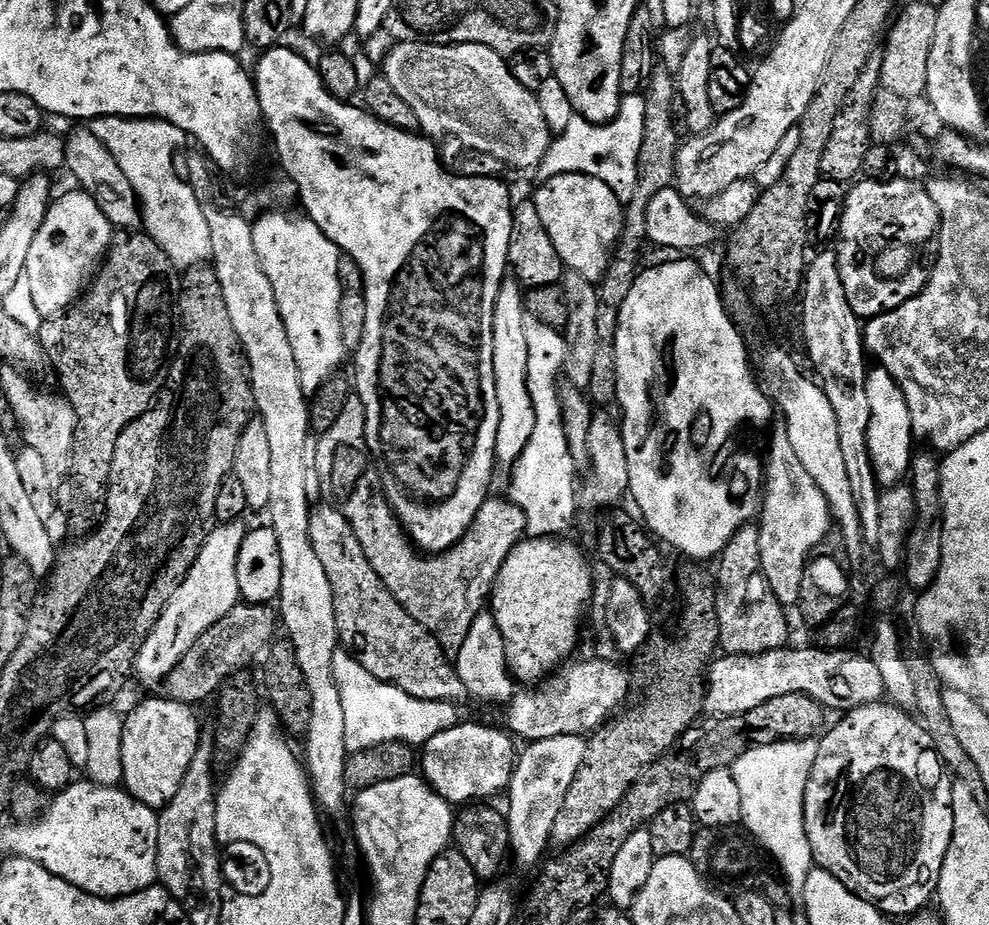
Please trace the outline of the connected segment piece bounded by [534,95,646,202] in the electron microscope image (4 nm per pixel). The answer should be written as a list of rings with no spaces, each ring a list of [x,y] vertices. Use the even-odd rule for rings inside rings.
[[[624,96],[620,113],[609,124],[591,124],[586,118],[572,115],[570,126],[553,139],[546,158],[535,169],[537,181],[562,174],[586,174],[606,182],[621,202],[630,200],[638,184],[638,152],[642,147],[643,122],[646,115],[644,96]]]

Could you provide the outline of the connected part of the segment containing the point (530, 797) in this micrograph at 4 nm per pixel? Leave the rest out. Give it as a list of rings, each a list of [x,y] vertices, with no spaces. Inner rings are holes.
[[[559,736],[533,740],[525,748],[528,749],[519,753],[511,784],[506,789],[508,842],[511,855],[514,860],[516,856],[518,863],[539,865],[544,847],[549,847],[550,844],[554,818],[558,818],[558,810],[562,810],[566,790],[570,790],[570,782],[574,782],[574,774],[582,764],[586,740],[582,736]]]

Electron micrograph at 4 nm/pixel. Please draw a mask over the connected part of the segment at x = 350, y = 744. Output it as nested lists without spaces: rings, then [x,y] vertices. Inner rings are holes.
[[[347,650],[334,654],[334,678],[338,682],[338,694],[342,694],[342,710],[346,717],[346,746],[349,753],[378,746],[382,742],[398,742],[422,746],[434,734],[450,730],[459,724],[462,716],[456,713],[457,705],[446,700],[419,700],[398,686],[382,682],[366,670]]]

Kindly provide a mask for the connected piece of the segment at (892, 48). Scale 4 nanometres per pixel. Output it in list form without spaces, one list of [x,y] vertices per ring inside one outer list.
[[[908,4],[899,9],[898,15],[891,23],[886,32],[886,44],[888,49],[880,60],[880,83],[886,90],[892,90],[906,101],[915,101],[915,96],[923,97],[928,90],[926,82],[926,66],[930,66],[930,46],[934,46],[934,33],[938,27],[938,14],[933,5],[928,4]]]

